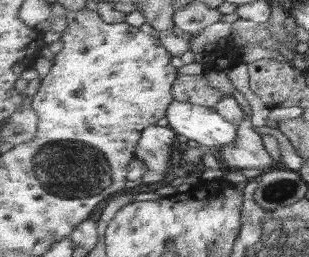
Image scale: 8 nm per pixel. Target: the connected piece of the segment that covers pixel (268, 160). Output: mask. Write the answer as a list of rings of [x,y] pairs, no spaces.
[[[250,116],[243,119],[238,127],[238,135],[234,143],[225,145],[219,149],[222,160],[226,162],[228,169],[247,170],[273,170],[280,168],[280,161],[275,160],[265,148],[263,135],[253,130]]]

